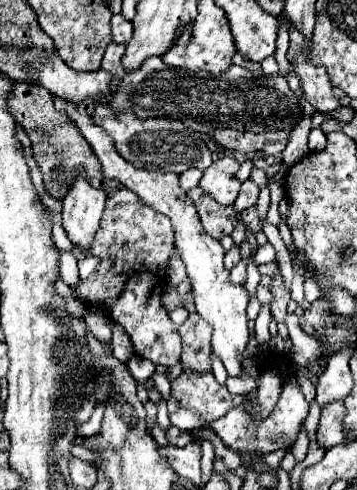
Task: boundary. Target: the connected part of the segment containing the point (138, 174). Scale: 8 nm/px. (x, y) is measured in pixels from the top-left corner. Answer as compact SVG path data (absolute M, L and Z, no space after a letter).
M54 98L54 106L58 106L58 110L66 110L66 114L70 114L74 118L74 122L78 122L82 136L90 142L96 156L100 158L106 178L118 180L122 186L132 190L146 206L154 208L156 212L162 212L164 216L168 216L172 220L174 248L178 250L178 254L184 262L186 274L192 282L196 312L212 326L212 350L222 358L230 376L240 376L242 374L242 364L240 364L242 352L250 340L248 318L246 318L246 306L248 306L250 296L248 296L248 290L244 286L232 286L230 284L230 272L224 268L224 254L226 252L218 240L212 240L202 230L202 224L200 224L200 218L198 218L194 204L188 202L184 190L178 186L178 174L160 172L160 170L152 170L152 172L136 170L134 166L130 166L130 162L126 162L116 152L114 140L108 138L108 134L100 126L96 126L86 114L78 112L78 108L74 104Z

